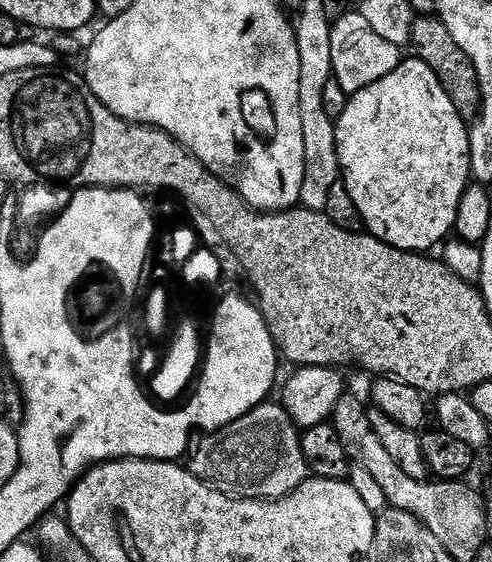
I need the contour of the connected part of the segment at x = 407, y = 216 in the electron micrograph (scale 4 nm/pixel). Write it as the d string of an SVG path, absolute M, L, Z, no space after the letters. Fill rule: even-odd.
M419 59L411 60L401 60L397 69L390 71L390 75L378 79L378 83L370 83L370 87L349 96L348 106L344 108L340 117L335 118L336 146L338 147L340 176L346 191L350 191L350 199L354 199L354 207L358 207L358 215L362 215L364 229L390 247L401 249L407 253L424 255L432 251L436 244L439 246L441 243L447 242L450 234L455 230L455 219L458 217L459 204L463 193L470 186L472 168L470 167L469 126L466 124L465 118L460 116L460 113L454 107L454 103L450 103L450 95L446 95L442 83L438 83L438 75L434 75L434 71L430 71L430 67L426 67L426 63L422 63Z

